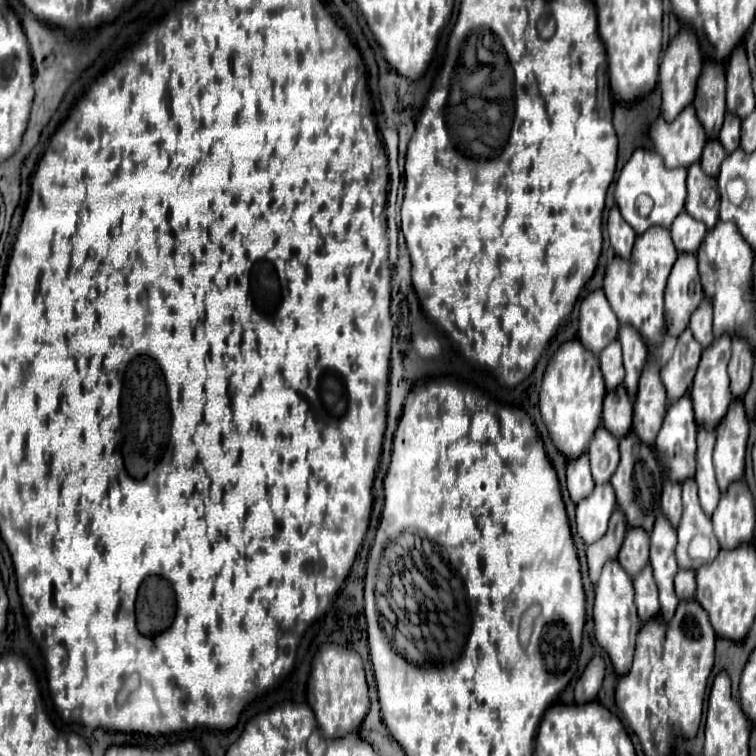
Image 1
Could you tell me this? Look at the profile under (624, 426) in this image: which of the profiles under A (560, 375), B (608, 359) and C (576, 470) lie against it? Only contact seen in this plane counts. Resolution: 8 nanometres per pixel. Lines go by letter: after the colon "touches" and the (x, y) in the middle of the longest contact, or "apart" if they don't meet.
A: touches (602, 408)
B: touches (615, 389)
C: apart

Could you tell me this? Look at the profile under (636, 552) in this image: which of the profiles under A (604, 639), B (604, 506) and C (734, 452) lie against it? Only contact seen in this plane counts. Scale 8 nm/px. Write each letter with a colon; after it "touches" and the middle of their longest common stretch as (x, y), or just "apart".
A: touches (624, 570)
B: apart
C: apart

